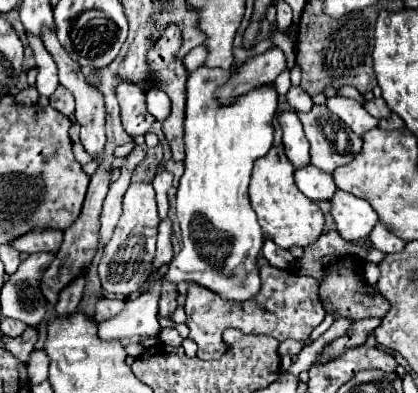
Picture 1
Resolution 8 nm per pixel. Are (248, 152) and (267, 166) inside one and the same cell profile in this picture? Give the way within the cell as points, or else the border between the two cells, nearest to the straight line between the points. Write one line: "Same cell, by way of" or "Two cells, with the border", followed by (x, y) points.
Two cells, with the border (264, 239), (264, 232), (259, 224), (256, 212), (251, 206), (248, 191), (254, 163), (260, 157), (265, 156), (273, 145), (274, 119), (276, 119)

